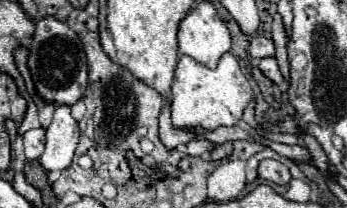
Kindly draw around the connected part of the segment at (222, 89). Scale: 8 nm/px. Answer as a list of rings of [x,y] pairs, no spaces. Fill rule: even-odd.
[[[225,53],[215,69],[209,69],[197,63],[193,57],[183,55],[175,69],[173,81],[173,103],[171,103],[171,117],[173,125],[189,129],[189,127],[205,127],[215,129],[221,125],[237,125],[241,119],[247,103],[253,97],[253,89],[249,79],[243,75],[239,61],[233,53]]]

